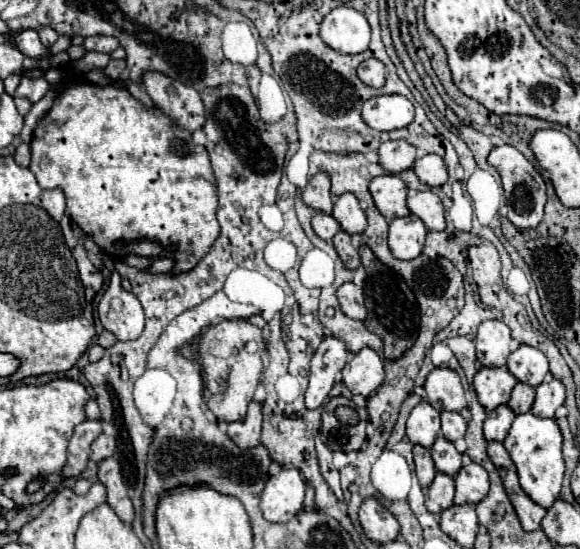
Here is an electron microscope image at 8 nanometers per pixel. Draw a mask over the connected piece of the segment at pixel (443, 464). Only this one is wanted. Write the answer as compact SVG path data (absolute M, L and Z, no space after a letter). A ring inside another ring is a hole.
M438 436L434 446L430 448L430 452L432 452L432 458L434 458L438 472L454 476L462 468L462 454L454 448L454 444L450 440Z

